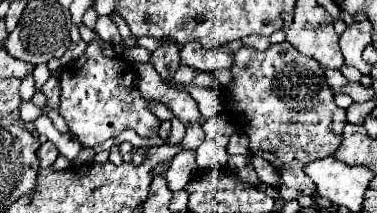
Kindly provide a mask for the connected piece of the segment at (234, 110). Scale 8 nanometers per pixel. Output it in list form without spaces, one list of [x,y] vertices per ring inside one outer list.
[[[281,42],[281,44],[271,44],[263,52],[253,48],[239,48],[233,54],[233,64],[231,64],[233,80],[227,86],[227,112],[233,124],[237,126],[237,130],[241,134],[247,134],[249,152],[253,156],[265,158],[269,164],[275,166],[275,170],[281,172],[281,188],[301,190],[313,196],[315,184],[301,168],[311,160],[335,154],[337,146],[341,144],[341,132],[347,118],[345,118],[345,110],[333,102],[333,92],[329,90],[321,68],[301,68],[299,64],[297,68],[289,68],[289,66],[283,68],[283,52],[287,50],[293,48],[287,42]]]

